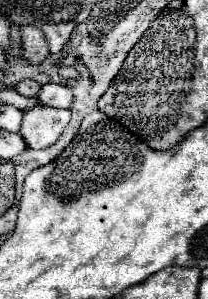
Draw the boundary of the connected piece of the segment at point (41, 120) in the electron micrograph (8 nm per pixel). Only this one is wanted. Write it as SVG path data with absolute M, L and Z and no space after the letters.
M36 106L24 112L20 134L30 148L40 150L52 146L60 138L68 122L70 122L70 110Z

